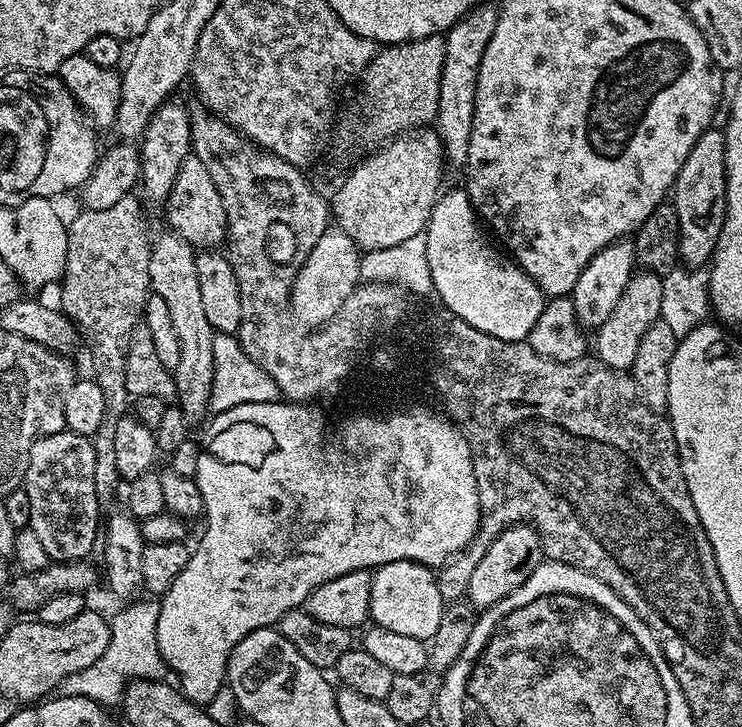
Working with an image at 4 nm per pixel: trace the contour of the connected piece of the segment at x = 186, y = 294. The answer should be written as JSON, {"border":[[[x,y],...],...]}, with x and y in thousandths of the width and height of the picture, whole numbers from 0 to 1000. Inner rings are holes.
{"border":[[[222,318],[222,325],[209,326],[202,349],[202,388],[205,402],[218,415],[224,415],[224,426],[229,426],[229,443],[235,443],[235,457],[243,470],[243,491],[235,509],[237,520],[236,554],[248,567],[256,580],[270,578],[283,567],[286,527],[288,525],[290,492],[288,468],[292,458],[278,437],[276,422],[272,421],[271,395],[264,370],[264,347],[237,323]]]}

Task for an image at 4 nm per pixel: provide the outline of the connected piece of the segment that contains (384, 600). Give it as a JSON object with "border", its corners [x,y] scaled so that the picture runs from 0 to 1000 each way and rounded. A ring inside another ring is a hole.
{"border":[[[558,770],[516,776],[501,787],[499,853],[508,864],[531,867],[553,878],[581,882],[596,856],[601,832],[593,816],[589,788]]]}

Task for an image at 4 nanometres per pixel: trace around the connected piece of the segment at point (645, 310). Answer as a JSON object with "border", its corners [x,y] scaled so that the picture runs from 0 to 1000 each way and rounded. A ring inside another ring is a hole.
{"border":[[[861,373],[846,387],[844,399],[838,399],[838,410],[833,410],[833,421],[827,421],[822,437],[817,437],[817,443],[811,443],[811,448],[801,457],[801,484],[803,479],[802,488],[813,501],[822,503],[830,512],[846,512],[850,508],[854,492],[860,492],[860,470],[865,470],[865,459],[871,459],[871,454],[876,454],[883,440],[889,439],[892,402],[892,384],[881,374]]]}

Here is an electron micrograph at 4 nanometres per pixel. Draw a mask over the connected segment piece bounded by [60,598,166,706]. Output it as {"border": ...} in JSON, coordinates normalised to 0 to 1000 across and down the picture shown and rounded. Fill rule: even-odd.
{"border":[[[194,823],[168,832],[162,842],[150,849],[150,878],[143,898],[127,915],[85,935],[81,952],[85,957],[119,959],[131,968],[156,970],[166,961],[168,948],[182,935],[217,934],[224,924],[221,902],[213,880],[213,853],[216,831]]]}

